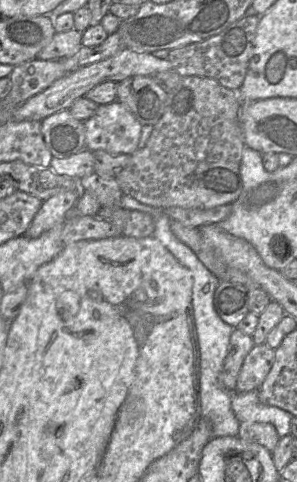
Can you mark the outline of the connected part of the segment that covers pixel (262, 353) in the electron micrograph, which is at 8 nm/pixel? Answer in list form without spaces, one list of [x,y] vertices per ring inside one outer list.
[[[266,343],[254,345],[249,354],[244,359],[241,367],[235,391],[246,393],[258,390],[275,360],[275,350]]]

